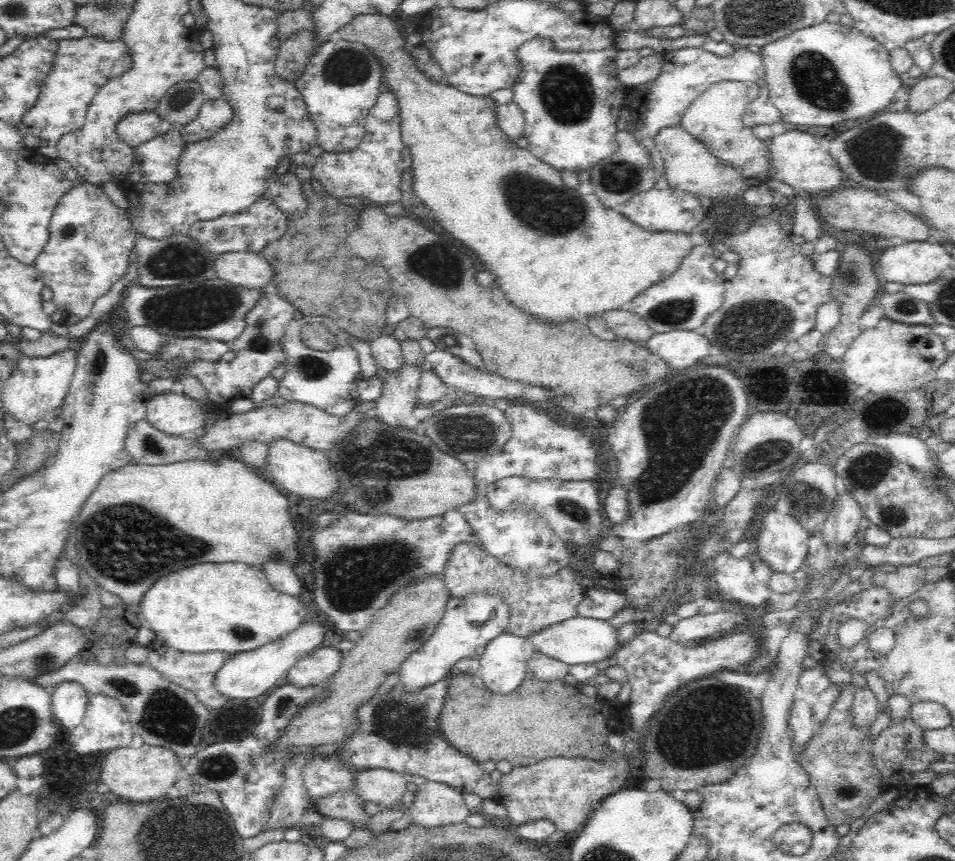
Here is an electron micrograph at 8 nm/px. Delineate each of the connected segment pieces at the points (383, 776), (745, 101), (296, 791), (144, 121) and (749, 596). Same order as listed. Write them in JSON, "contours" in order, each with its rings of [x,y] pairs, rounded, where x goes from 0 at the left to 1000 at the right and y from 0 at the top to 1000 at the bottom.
{"contours":[[[[382,893],[372,897],[372,918],[371,920],[380,929],[380,931],[391,931],[401,938],[420,937],[420,929],[425,922],[427,913],[427,901],[423,898],[410,897],[404,893]]],[[[756,93],[739,102],[713,137],[713,145],[720,156],[738,166],[739,172],[748,181],[772,193],[777,204],[785,213],[795,213],[805,208],[806,189],[802,165],[794,163],[787,154],[787,150],[778,143],[778,132],[795,109],[796,103],[791,95]]],[[[310,877],[298,890],[298,907],[283,938],[283,950],[277,963],[302,963],[311,961],[319,941],[326,936],[316,909],[316,890],[323,885],[323,879]]],[[[157,130],[135,132],[123,144],[123,157],[128,167],[142,174],[148,167],[174,156],[181,146]]],[[[766,645],[747,666],[756,690],[762,690],[771,699],[779,699],[785,704],[799,704],[804,698],[807,684],[804,679],[792,674],[787,664],[790,648],[771,649]]]]}

